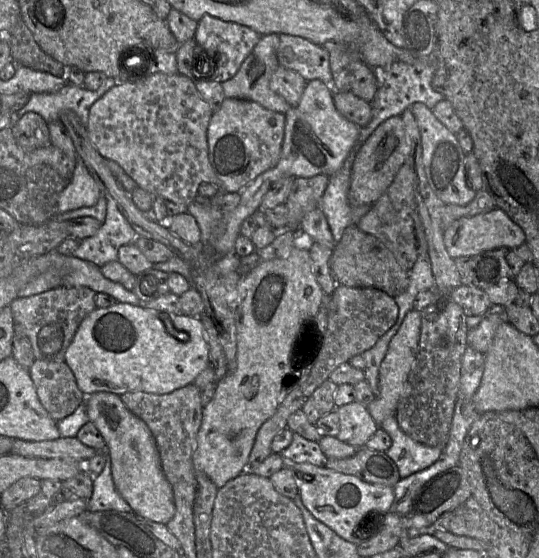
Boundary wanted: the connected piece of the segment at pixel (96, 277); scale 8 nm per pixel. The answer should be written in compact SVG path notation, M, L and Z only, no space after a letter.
M54 250L45 255L49 255L49 269L29 281L19 292L17 297L28 297L43 293L58 287L88 287L96 293L107 293L113 296L118 302L132 305L141 305L140 299L130 290L127 290L120 282L114 282L106 278L100 267L92 262L67 256Z

